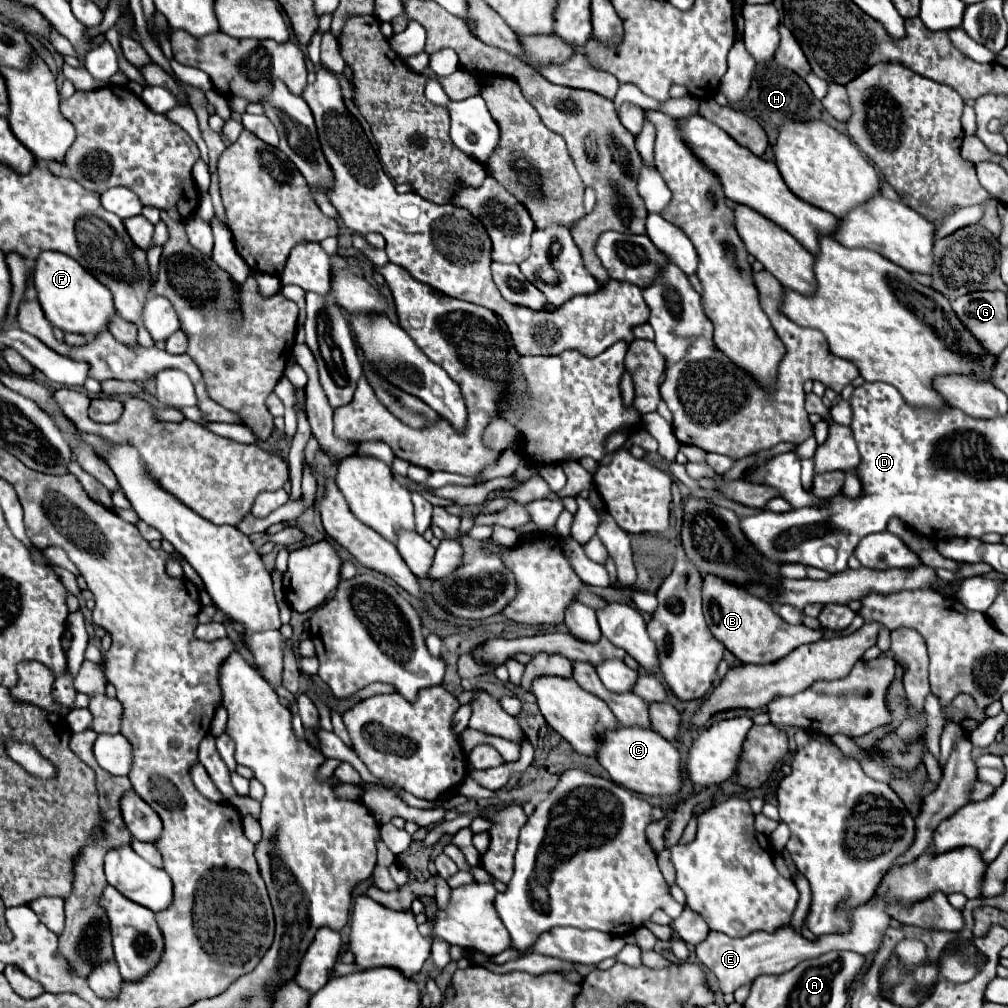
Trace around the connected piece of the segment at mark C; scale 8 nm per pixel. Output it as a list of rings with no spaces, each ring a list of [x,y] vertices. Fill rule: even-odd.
[[[618,726],[616,730],[608,730],[598,742],[596,758],[600,766],[610,774],[610,778],[634,792],[646,796],[662,796],[676,794],[682,784],[680,772],[680,754],[672,746],[672,742],[664,740],[658,732],[640,726]]]

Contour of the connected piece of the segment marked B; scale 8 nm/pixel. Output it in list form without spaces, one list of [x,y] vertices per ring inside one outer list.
[[[704,576],[704,618],[716,640],[724,644],[742,664],[772,664],[788,656],[802,644],[818,642],[822,630],[812,630],[806,626],[794,626],[784,622],[778,614],[772,612],[770,604],[746,594],[744,590],[728,584],[716,576]]]

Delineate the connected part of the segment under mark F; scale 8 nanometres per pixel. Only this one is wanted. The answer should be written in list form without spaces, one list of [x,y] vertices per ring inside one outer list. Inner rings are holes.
[[[40,252],[34,262],[32,282],[36,288],[38,302],[50,324],[58,326],[62,332],[84,334],[86,338],[96,336],[108,326],[110,316],[114,314],[114,304],[110,290],[100,284],[86,268],[82,268],[74,258],[60,252]]]

